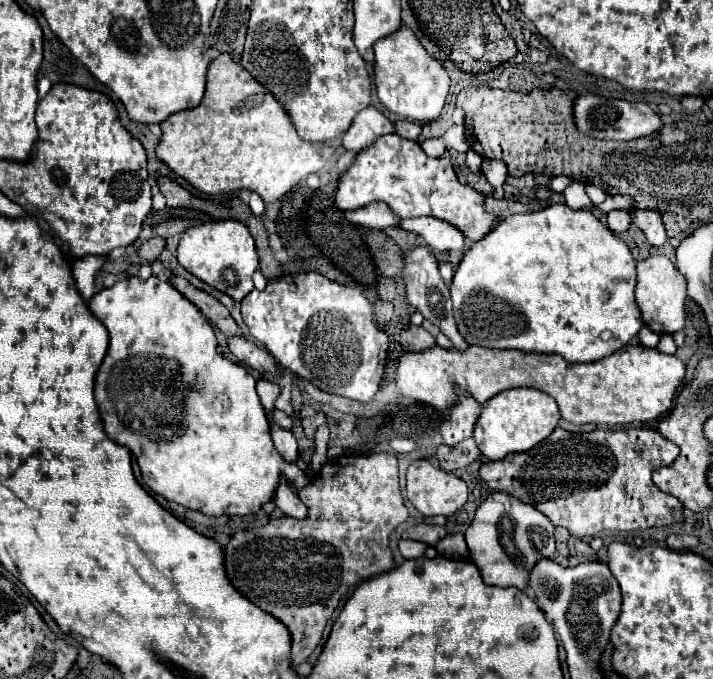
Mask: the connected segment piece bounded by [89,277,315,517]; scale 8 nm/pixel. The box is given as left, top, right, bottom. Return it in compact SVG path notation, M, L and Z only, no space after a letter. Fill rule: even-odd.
M127 277L127 279L117 281L113 287L107 287L103 291L95 293L89 299L89 309L109 331L109 349L107 349L107 355L105 355L105 359L97 371L97 379L95 379L95 403L99 407L99 413L101 413L103 425L105 425L105 433L109 439L127 447L135 455L139 469L141 469L143 483L153 493L165 497L167 501L175 501L187 509L195 509L195 511L201 511L211 517L219 517L219 515L231 517L231 515L253 515L253 513L261 511L261 507L265 503L273 501L281 475L285 475L287 483L293 485L297 491L301 491L305 485L315 481L315 475L303 473L295 463L289 463L287 459L283 459L279 455L279 451L275 449L273 439L271 439L271 425L267 421L265 409L259 401L259 395L255 393L253 375L245 367L229 361L227 357L223 357L217 351L217 337L215 337L211 323L201 315L201 311L193 303L189 303L181 293L177 293L171 283L167 283L159 277L149 277L147 281L141 281L139 277Z

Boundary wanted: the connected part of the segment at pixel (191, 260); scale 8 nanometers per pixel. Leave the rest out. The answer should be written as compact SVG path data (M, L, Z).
M223 219L223 221L209 221L203 225L189 227L181 235L177 251L179 251L177 255L179 263L191 275L227 293L229 297L241 301L247 293L253 291L251 275L259 265L259 257L255 251L255 241L243 223L237 223L233 219Z

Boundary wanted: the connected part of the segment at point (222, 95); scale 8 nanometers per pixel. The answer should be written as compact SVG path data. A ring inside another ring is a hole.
M221 53L211 65L209 65L209 71L207 71L207 89L205 89L205 97L203 97L203 103L199 103L195 109L187 109L187 111L181 111L181 113L175 113L171 115L163 125L163 137L161 137L161 143L157 145L157 157L161 161L165 161L179 177L183 177L185 181L189 181L195 189L203 191L203 193L209 193L209 195L219 195L219 193L227 193L227 191L235 191L235 189L249 189L249 191L255 191L261 195L261 199L265 203L271 203L271 201L277 201L281 199L291 187L295 187L299 181L303 181L307 175L311 173L319 173L335 155L335 147L329 145L329 143L321 143L321 141L305 141L297 135L297 129L295 129L295 123L289 115L289 111L273 97L271 91L267 91L261 83L257 83L257 79L245 69L241 67L239 63L233 61L233 57L229 53Z

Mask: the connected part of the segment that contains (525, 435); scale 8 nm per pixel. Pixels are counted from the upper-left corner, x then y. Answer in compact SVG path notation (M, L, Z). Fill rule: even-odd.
M507 389L497 393L483 405L483 415L475 423L473 439L477 441L483 457L491 461L505 459L509 453L523 453L543 439L557 427L561 415L555 399L539 389Z

